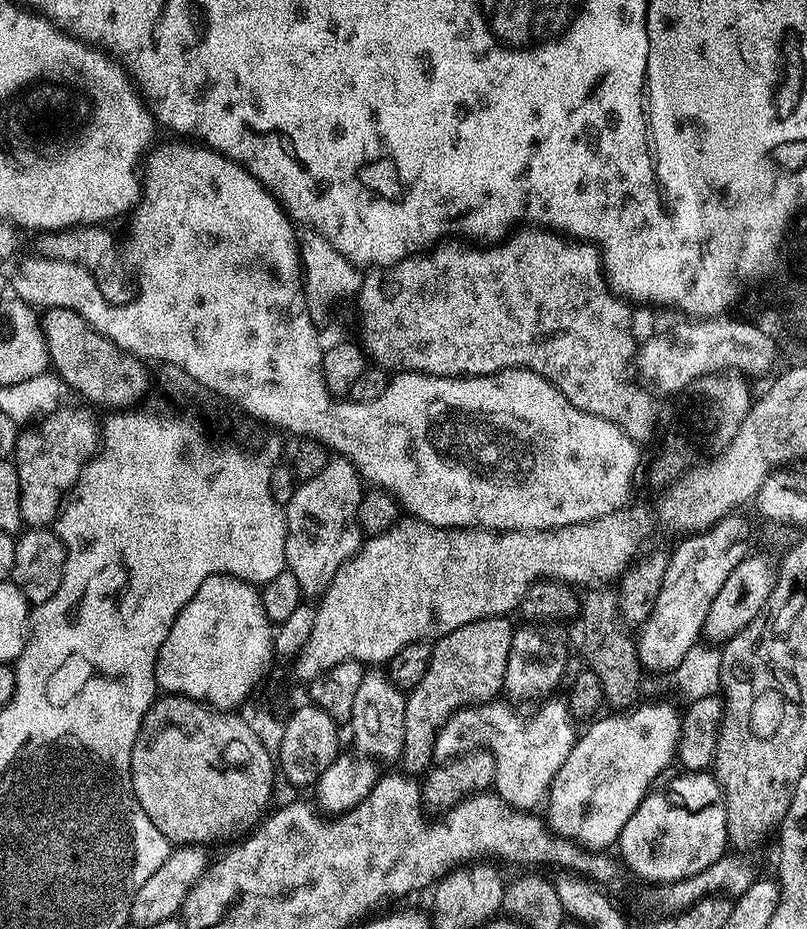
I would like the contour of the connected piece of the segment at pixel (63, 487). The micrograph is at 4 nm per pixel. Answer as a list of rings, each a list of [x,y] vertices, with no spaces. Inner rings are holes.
[[[57,406],[35,426],[25,427],[16,438],[14,463],[18,470],[20,513],[24,524],[33,528],[51,525],[60,516],[66,497],[102,444],[102,428],[92,417],[91,407],[64,407]]]

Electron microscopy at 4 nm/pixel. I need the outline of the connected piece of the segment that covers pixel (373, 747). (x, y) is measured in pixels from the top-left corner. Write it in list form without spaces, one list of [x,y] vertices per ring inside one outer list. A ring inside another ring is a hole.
[[[365,671],[362,686],[358,686],[358,695],[354,698],[354,714],[350,727],[352,740],[361,757],[372,762],[399,761],[406,738],[406,696],[401,689],[390,683],[383,671]]]

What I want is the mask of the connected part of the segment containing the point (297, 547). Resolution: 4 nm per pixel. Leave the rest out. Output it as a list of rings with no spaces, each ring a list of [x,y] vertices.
[[[329,459],[315,478],[297,483],[294,498],[284,508],[286,522],[287,571],[298,578],[298,586],[305,597],[324,595],[334,574],[360,549],[362,533],[358,522],[358,502],[362,495],[359,472],[349,460]]]

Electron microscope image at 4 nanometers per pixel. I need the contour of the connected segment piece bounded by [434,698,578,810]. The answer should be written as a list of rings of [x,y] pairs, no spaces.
[[[545,699],[529,724],[520,721],[511,703],[489,702],[463,708],[454,713],[436,735],[434,757],[437,761],[447,762],[467,752],[491,752],[496,763],[495,795],[513,810],[536,810],[539,804],[541,807],[545,803],[554,774],[562,770],[562,762],[570,758],[570,750],[578,739],[578,732],[572,729],[574,721],[568,713],[567,703],[556,699]]]

